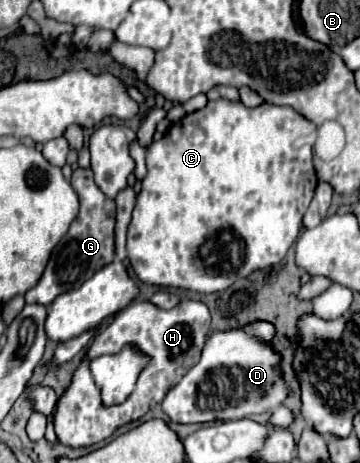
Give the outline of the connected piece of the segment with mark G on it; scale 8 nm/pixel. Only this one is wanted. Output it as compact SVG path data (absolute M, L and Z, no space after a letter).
M79 167L77 171L73 171L71 185L79 195L81 211L79 211L77 219L71 223L69 233L55 247L39 283L25 293L27 303L49 305L59 293L67 293L71 289L77 289L79 285L83 285L83 281L87 281L87 277L91 277L91 273L99 271L103 265L111 263L113 257L115 257L115 235L113 235L113 229L115 229L115 225L113 225L115 223L115 201L109 199L95 185L91 169L81 169Z

